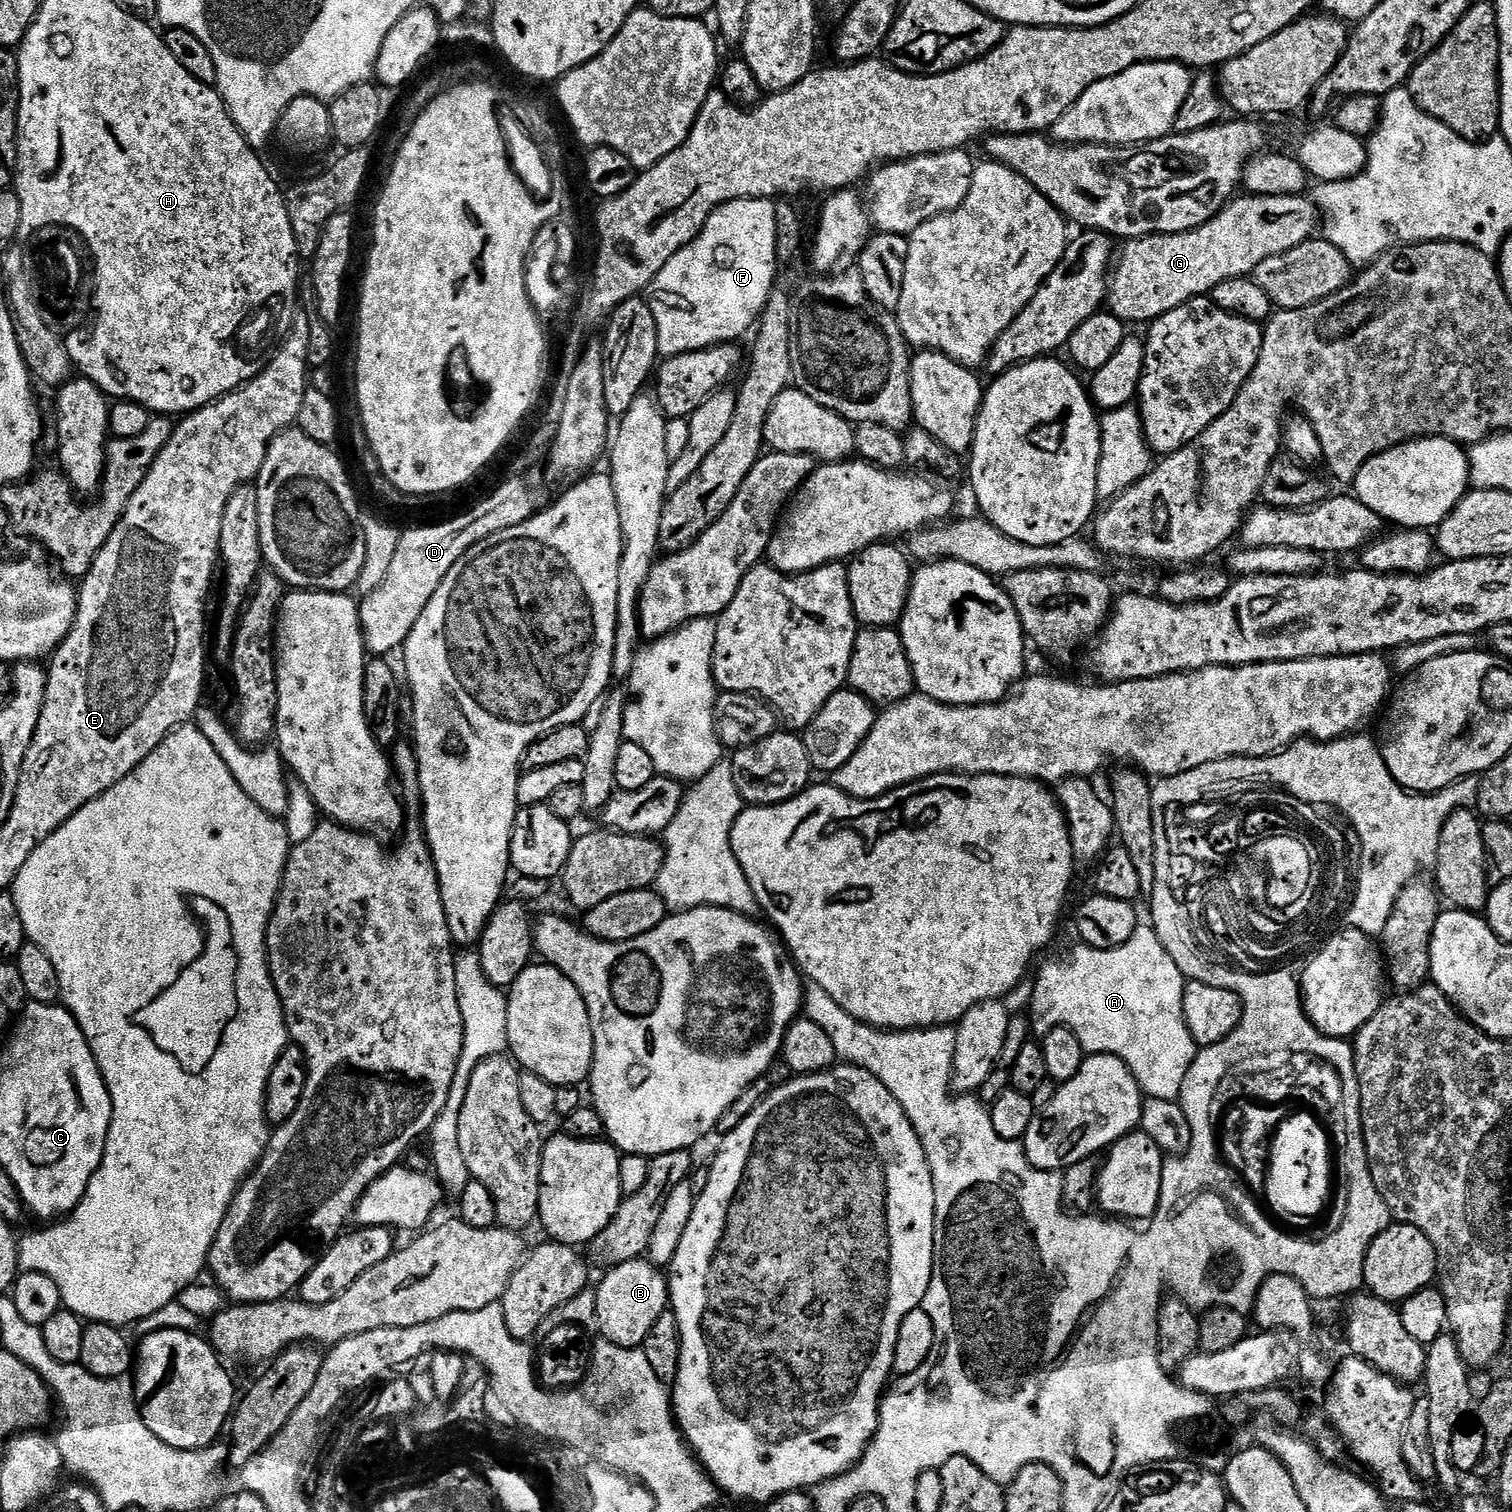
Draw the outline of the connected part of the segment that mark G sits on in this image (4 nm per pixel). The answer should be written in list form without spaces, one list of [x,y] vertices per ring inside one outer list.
[[[1255,194],[1245,197],[1229,203],[1209,224],[1192,232],[1133,239],[1120,262],[1111,315],[1125,322],[1160,320],[1207,292],[1215,293],[1219,284],[1251,277],[1267,260],[1294,250],[1313,235],[1312,220],[1308,217],[1312,204],[1308,198]]]

